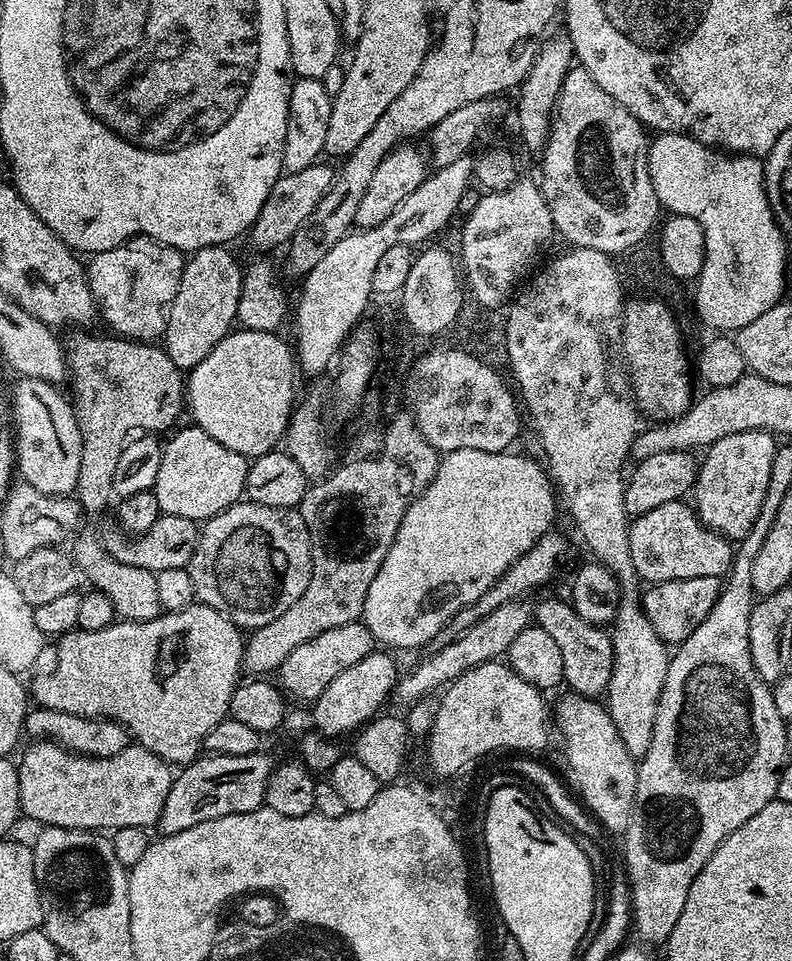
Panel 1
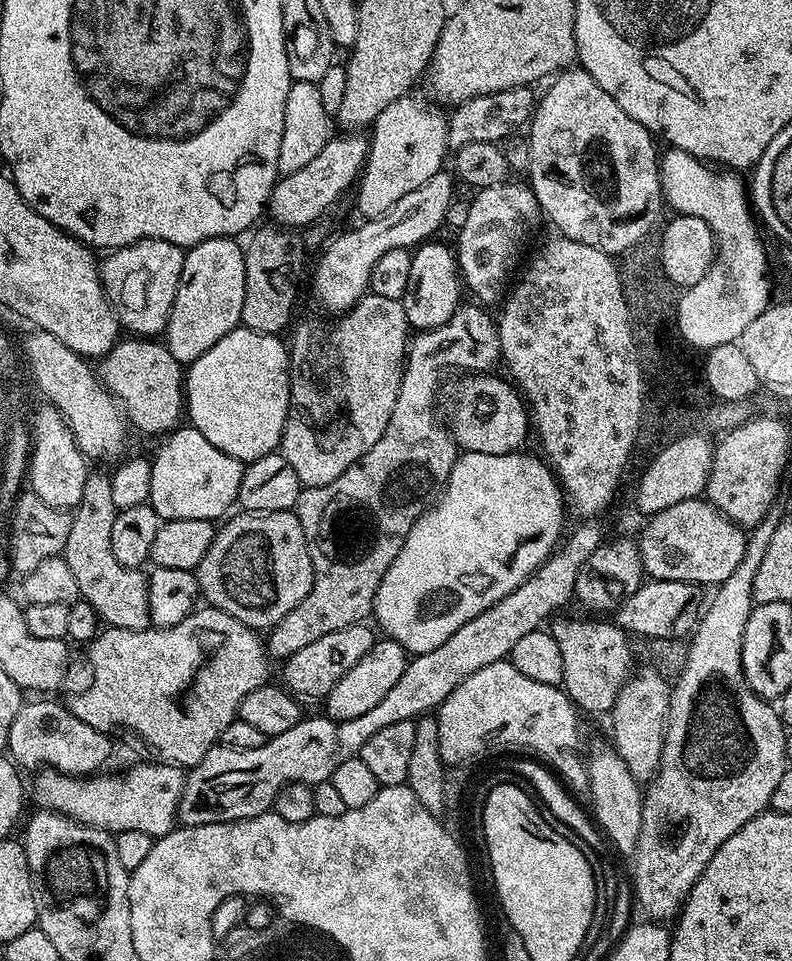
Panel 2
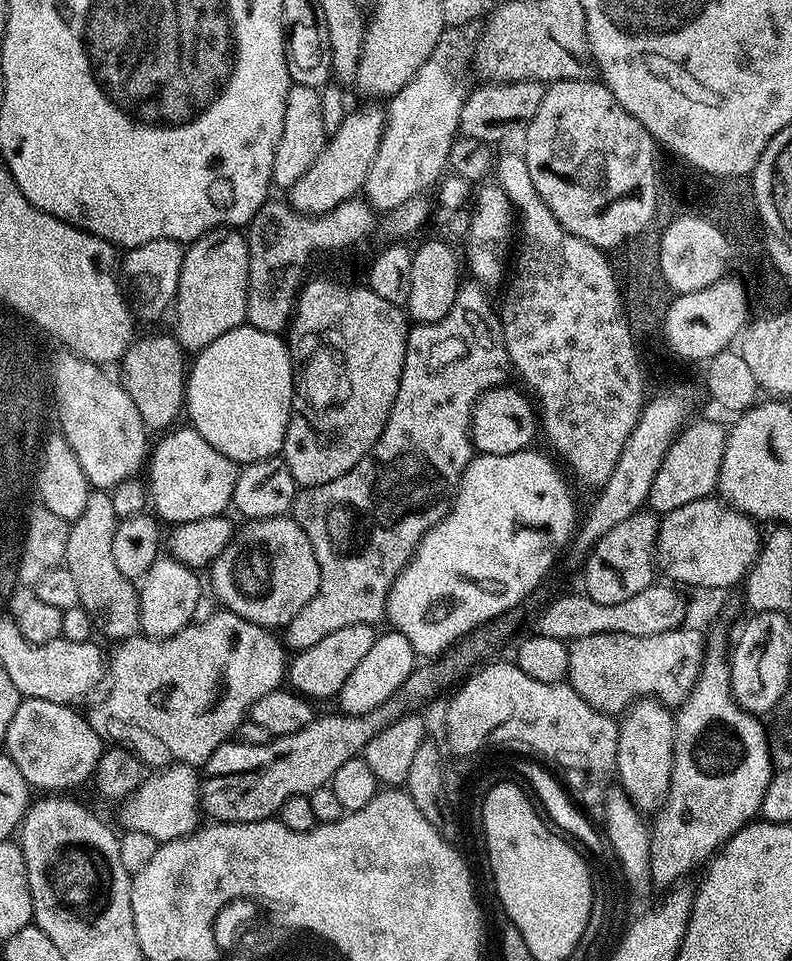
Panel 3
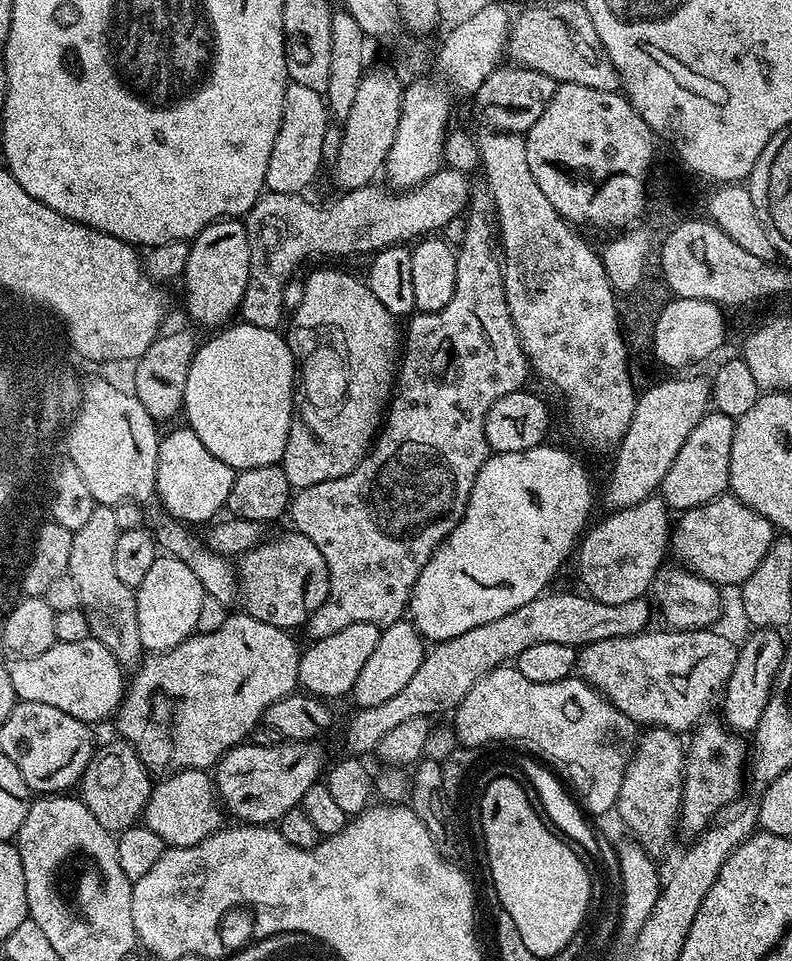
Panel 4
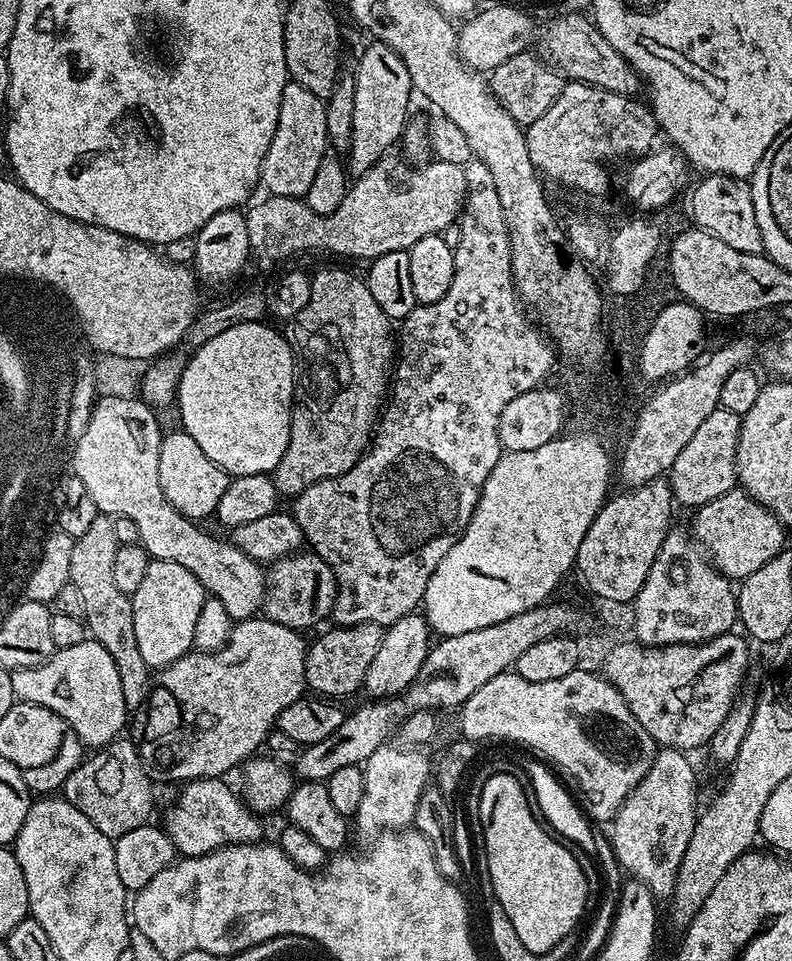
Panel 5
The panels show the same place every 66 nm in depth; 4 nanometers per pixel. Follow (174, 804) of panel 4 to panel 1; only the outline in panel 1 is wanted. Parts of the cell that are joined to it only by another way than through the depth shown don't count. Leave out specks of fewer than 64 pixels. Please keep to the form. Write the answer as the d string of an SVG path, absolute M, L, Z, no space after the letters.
M38 740L29 743L29 745L29 748L24 752L24 757L18 760L16 769L18 774L18 798L20 799L21 813L25 817L28 815L30 819L37 820L37 825L49 828L87 828L89 830L115 830L122 826L138 826L139 828L151 829L159 821L162 808L166 806L166 796L170 794L174 772L167 760L158 758L150 750L139 746L130 746L110 758L102 758L101 756L82 756L78 752L69 752L63 744L55 740Z

